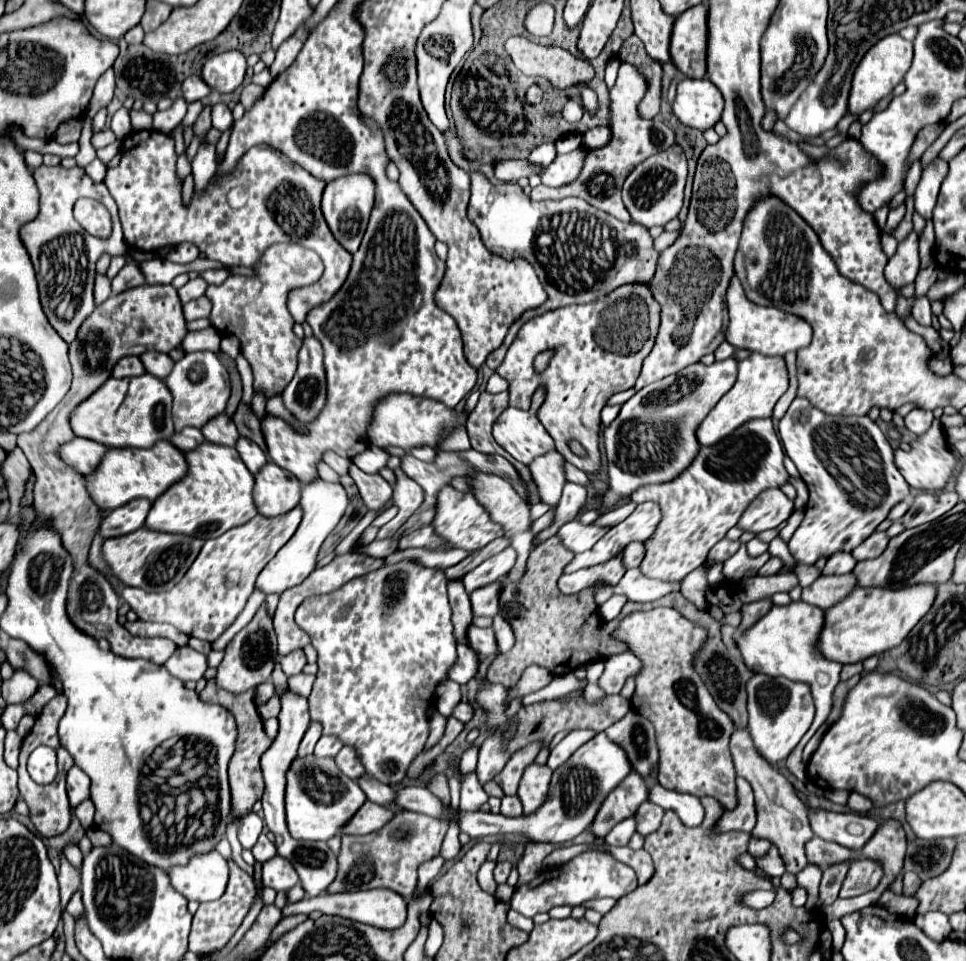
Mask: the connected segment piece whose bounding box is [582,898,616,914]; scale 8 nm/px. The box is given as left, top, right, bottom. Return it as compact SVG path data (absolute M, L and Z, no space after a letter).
M604 898L604 900L592 900L592 902L586 902L586 904L582 904L582 906L584 906L584 908L594 908L594 910L598 910L600 914L606 914L614 904L616 904L614 900Z

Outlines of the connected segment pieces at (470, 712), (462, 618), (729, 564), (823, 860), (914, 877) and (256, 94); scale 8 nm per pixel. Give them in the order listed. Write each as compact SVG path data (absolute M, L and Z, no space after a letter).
M460 702L456 708L454 708L454 718L458 718L460 722L470 722L474 716L474 708L468 704L468 702Z
M462 580L448 582L448 596L450 596L450 606L452 606L454 634L458 642L466 642L466 630L472 622L472 610L470 610L470 598L462 586Z
M741 544L738 551L724 562L724 576L730 582L742 582L746 578L755 576L766 562L768 562L770 554L764 552L758 558L748 556L746 545Z
M816 836L804 844L804 850L806 850L808 862L818 864L820 868L826 868L826 866L842 862L842 860L858 858L858 852L848 850L836 842L826 842L826 840L816 838Z
M907 872L903 875L903 895L914 896L916 890L921 884L921 880L915 872Z
M248 84L242 88L242 94L240 94L240 102L245 108L249 110L256 102L256 98L260 98L260 94L264 94L266 86L258 86L258 84Z

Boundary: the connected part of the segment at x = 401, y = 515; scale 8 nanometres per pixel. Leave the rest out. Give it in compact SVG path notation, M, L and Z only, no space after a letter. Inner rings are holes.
M396 468L396 488L394 488L394 506L398 508L397 515L382 526L376 539L391 538L396 530L420 507L416 506L416 484L404 474L404 470Z

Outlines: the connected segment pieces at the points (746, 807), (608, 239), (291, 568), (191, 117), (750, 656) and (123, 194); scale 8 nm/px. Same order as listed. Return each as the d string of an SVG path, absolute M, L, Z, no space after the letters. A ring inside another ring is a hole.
M736 778L738 786L738 806L732 812L726 812L720 822L716 822L716 830L744 830L752 832L756 824L756 808L754 808L754 794L748 780Z
M470 172L472 198L468 204L468 218L480 230L484 246L502 258L526 258L548 292L548 302L540 308L526 311L508 331L502 345L490 353L485 364L495 370L527 321L550 310L568 304L588 304L600 296L610 294L618 286L644 282L650 284L658 260L652 248L652 236L640 224L626 224L618 218L600 212L580 198L564 198L558 202L534 202L516 182L494 186L480 172Z
M316 478L316 482L304 484L302 498L300 498L300 506L304 510L302 522L300 522L298 530L294 532L294 536L288 540L288 544L284 544L280 548L280 552L258 574L256 588L262 590L266 596L268 594L282 594L284 590L288 590L288 588L300 584L304 578L308 578L316 566L316 556L318 556L320 544L324 542L324 538L332 532L332 528L342 518L346 504L348 504L348 496L346 496L346 490L342 484L326 482L322 478Z
M192 102L192 104L188 104L188 112L186 112L186 116L184 116L184 120L182 120L182 128L186 130L196 118L198 118L198 114L202 112L202 102Z
M792 602L788 606L772 606L770 612L766 616L762 616L750 630L746 630L744 634L738 636L736 644L742 652L742 658L744 658L744 664L752 670L752 672L762 672L762 674L768 674L768 676L784 676L792 682L804 682L810 686L812 690L812 698L814 698L815 704L815 717L806 734L802 737L802 740L798 743L796 748L792 751L792 774L798 779L798 775L804 775L807 773L807 765L802 760L802 752L805 745L810 738L818 730L818 726L828 718L828 714L832 712L832 692L838 684L838 674L842 670L842 664L840 662L832 662L828 658L824 658L824 654L820 654L820 648L818 648L818 638L820 638L820 630L824 630L824 610L818 608L818 606L808 606L806 602Z
M156 130L130 132L122 142L120 152L120 164L108 170L104 184L118 204L124 240L132 250L156 252L166 244L192 242L210 260L228 268L254 268L264 250L272 244L288 242L306 246L318 252L326 272L316 284L290 292L288 310L300 324L312 306L332 298L332 294L344 284L352 264L352 254L332 238L332 232L324 222L320 202L326 182L312 178L308 170L284 158L284 154L276 152L272 146L262 144L248 150L234 174L220 182L210 182L200 196L200 204L190 204L188 208L182 206L180 182L176 178L174 140L168 134ZM298 196L302 196L300 210L294 208Z

